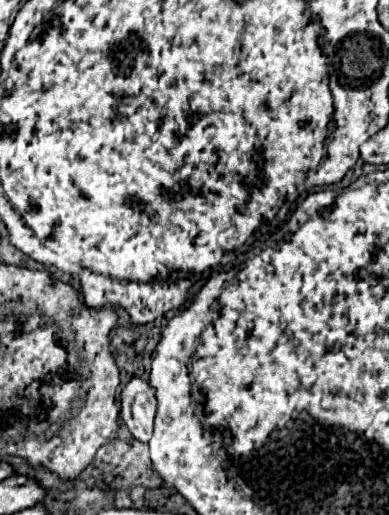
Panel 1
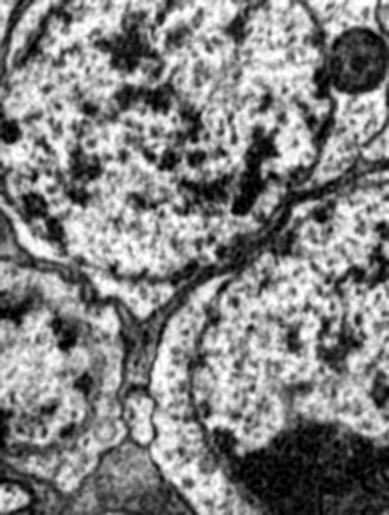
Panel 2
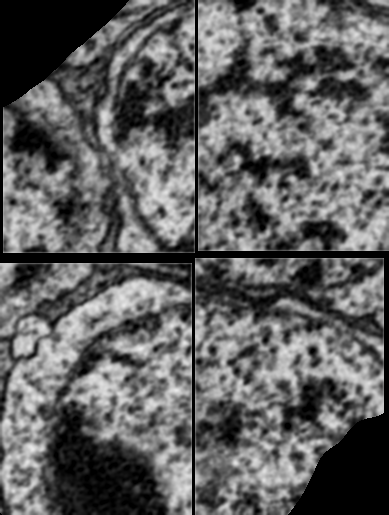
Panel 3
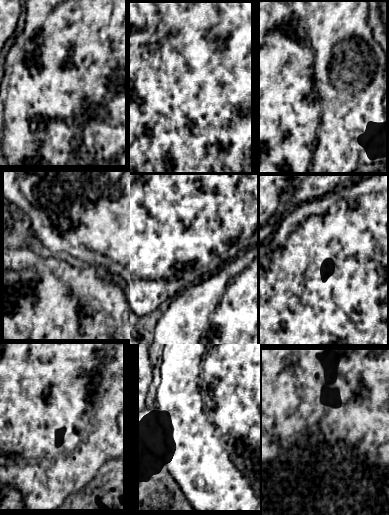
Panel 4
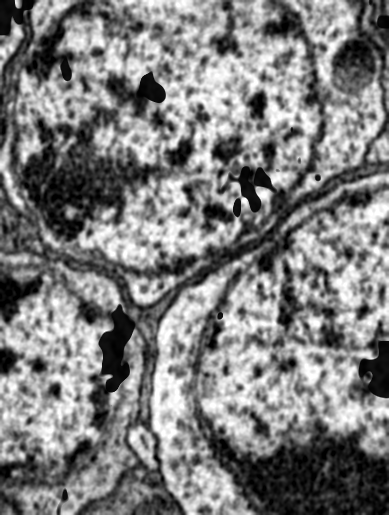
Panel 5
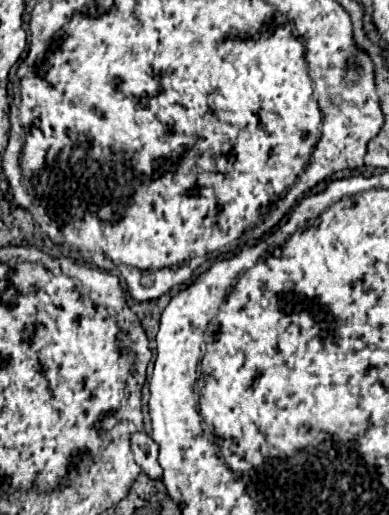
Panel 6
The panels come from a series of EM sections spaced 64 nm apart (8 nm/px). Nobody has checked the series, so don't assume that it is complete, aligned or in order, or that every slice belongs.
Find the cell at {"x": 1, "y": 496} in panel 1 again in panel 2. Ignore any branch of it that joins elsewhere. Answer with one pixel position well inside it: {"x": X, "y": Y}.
{"x": 8, "y": 498}

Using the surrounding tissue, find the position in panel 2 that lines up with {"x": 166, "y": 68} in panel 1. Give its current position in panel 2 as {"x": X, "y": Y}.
{"x": 166, "y": 68}

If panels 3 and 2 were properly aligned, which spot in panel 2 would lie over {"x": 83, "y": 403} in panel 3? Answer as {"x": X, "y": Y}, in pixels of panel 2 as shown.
{"x": 228, "y": 432}

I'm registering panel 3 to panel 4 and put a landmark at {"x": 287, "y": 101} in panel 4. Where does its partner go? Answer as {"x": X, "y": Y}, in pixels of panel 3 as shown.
{"x": 380, "y": 217}

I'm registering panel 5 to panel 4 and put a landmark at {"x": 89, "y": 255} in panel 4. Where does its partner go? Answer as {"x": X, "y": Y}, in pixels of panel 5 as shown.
{"x": 85, "y": 260}

